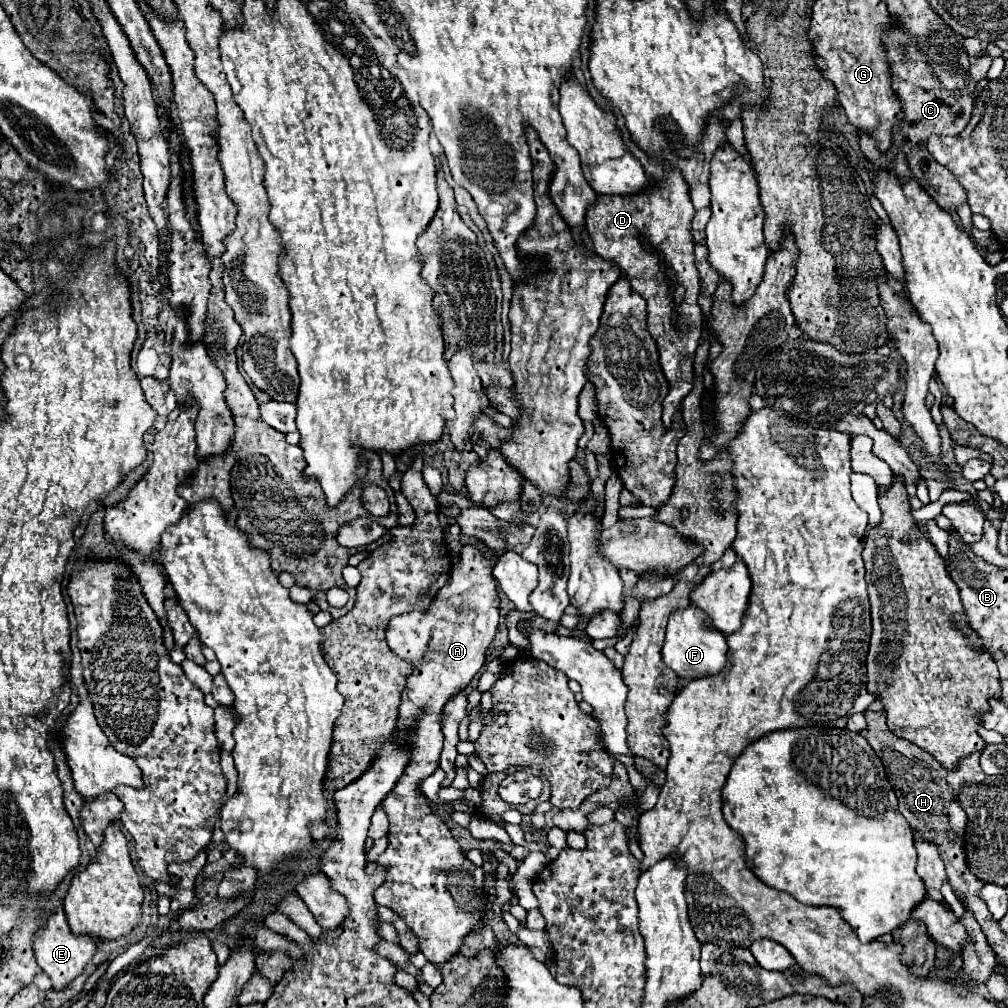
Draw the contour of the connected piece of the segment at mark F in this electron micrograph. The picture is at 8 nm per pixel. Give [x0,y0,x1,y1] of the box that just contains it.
[662,606,728,680]

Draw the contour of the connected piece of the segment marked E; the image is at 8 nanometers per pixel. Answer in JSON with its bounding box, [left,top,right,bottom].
[34,908,96,992]

